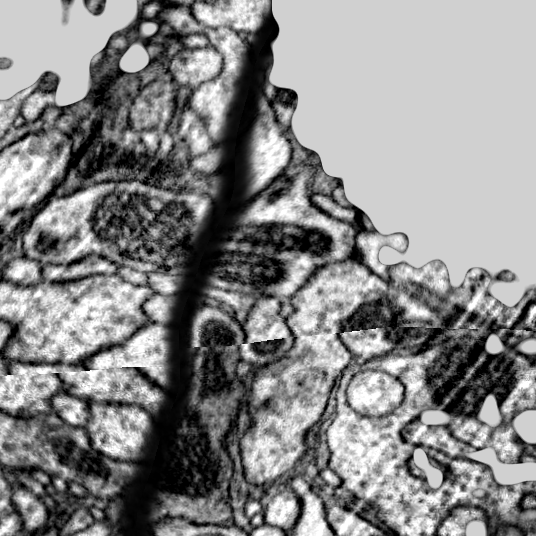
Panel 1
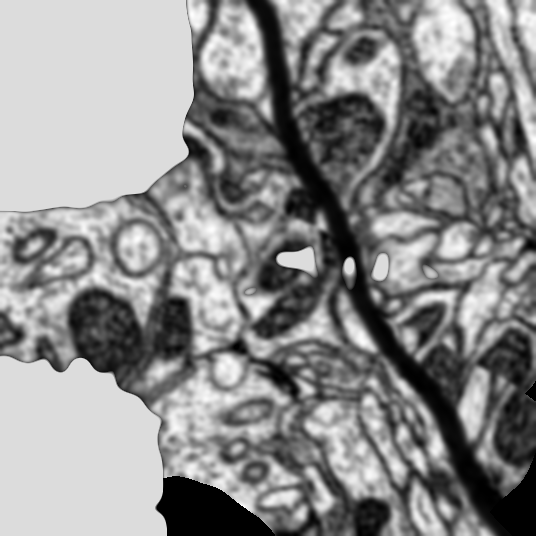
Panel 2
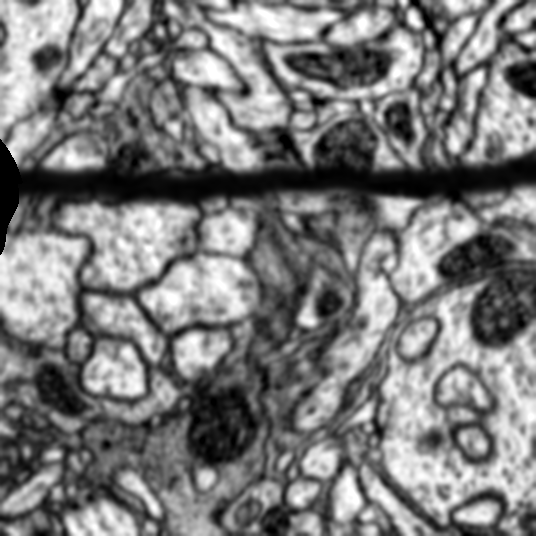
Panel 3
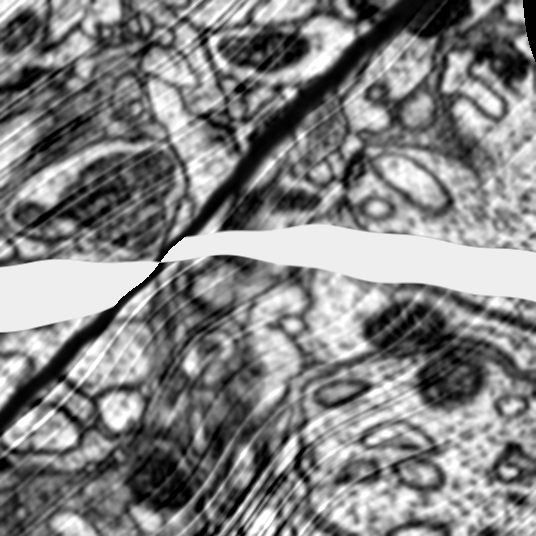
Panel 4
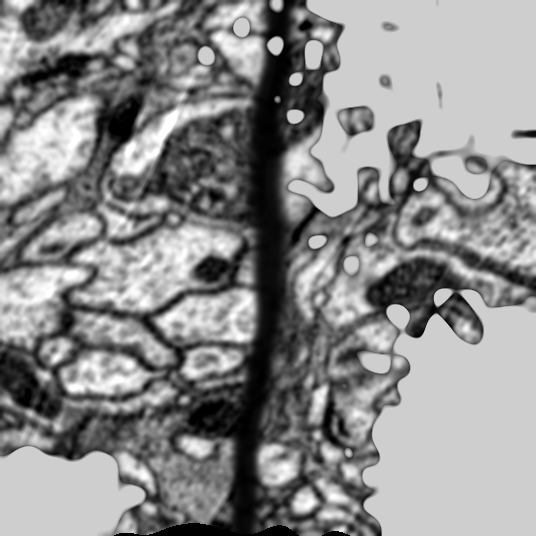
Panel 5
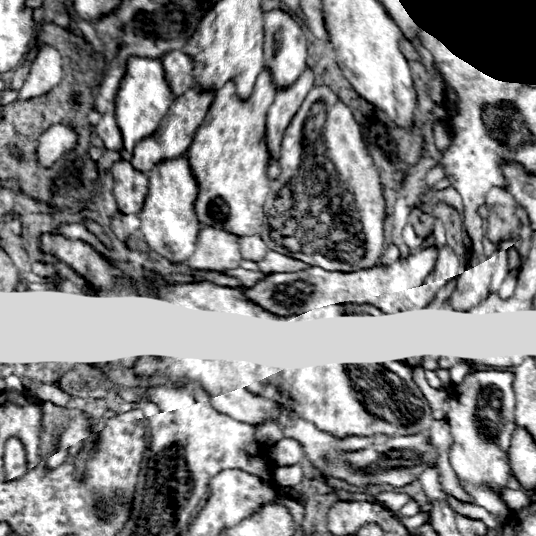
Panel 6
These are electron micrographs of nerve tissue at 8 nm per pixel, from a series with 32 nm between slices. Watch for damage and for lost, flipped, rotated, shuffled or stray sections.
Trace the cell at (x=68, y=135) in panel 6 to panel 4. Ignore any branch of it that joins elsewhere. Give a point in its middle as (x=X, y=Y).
(x=150, y=521)

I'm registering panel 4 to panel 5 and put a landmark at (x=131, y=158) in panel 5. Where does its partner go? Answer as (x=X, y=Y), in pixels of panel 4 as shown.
(x=47, y=183)

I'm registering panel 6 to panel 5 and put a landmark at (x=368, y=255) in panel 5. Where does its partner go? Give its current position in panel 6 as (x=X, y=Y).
(x=221, y=442)

